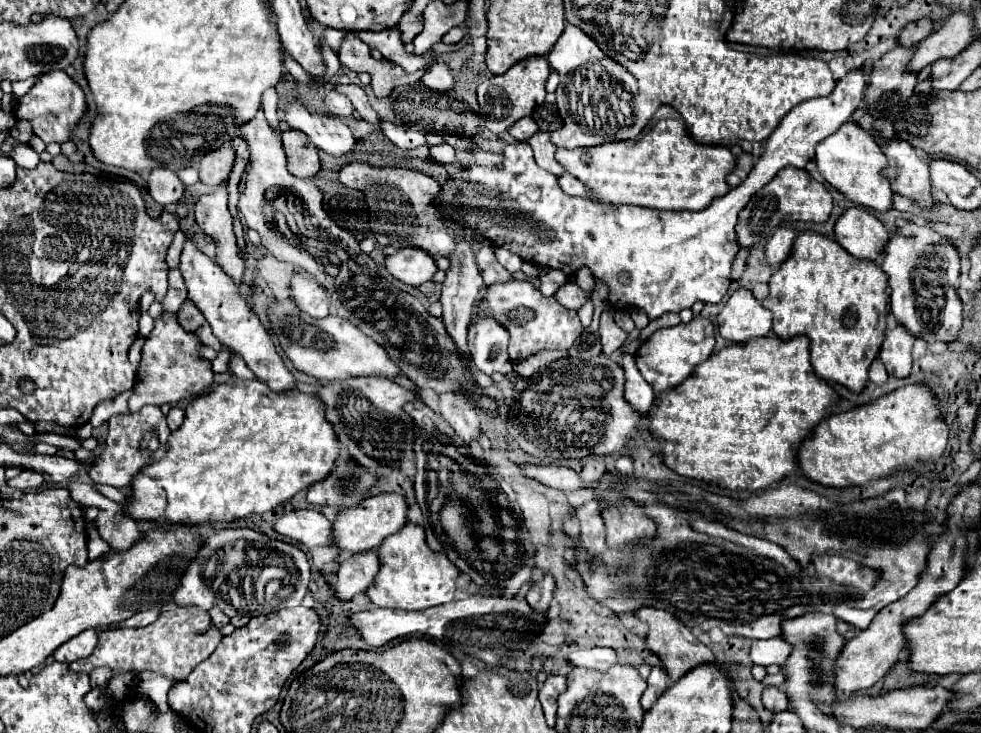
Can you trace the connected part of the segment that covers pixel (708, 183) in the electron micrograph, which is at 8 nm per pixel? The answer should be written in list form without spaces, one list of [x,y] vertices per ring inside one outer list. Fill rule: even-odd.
[[[661,107],[647,131],[641,133],[639,141],[619,141],[619,143],[605,143],[599,147],[589,149],[559,149],[557,151],[559,165],[565,167],[573,177],[577,177],[591,193],[591,197],[599,203],[609,205],[639,205],[639,207],[653,207],[653,209],[667,209],[667,211],[701,211],[711,201],[729,191],[725,185],[725,177],[735,169],[735,157],[723,145],[699,145],[695,143],[687,131],[681,115],[675,109]]]

